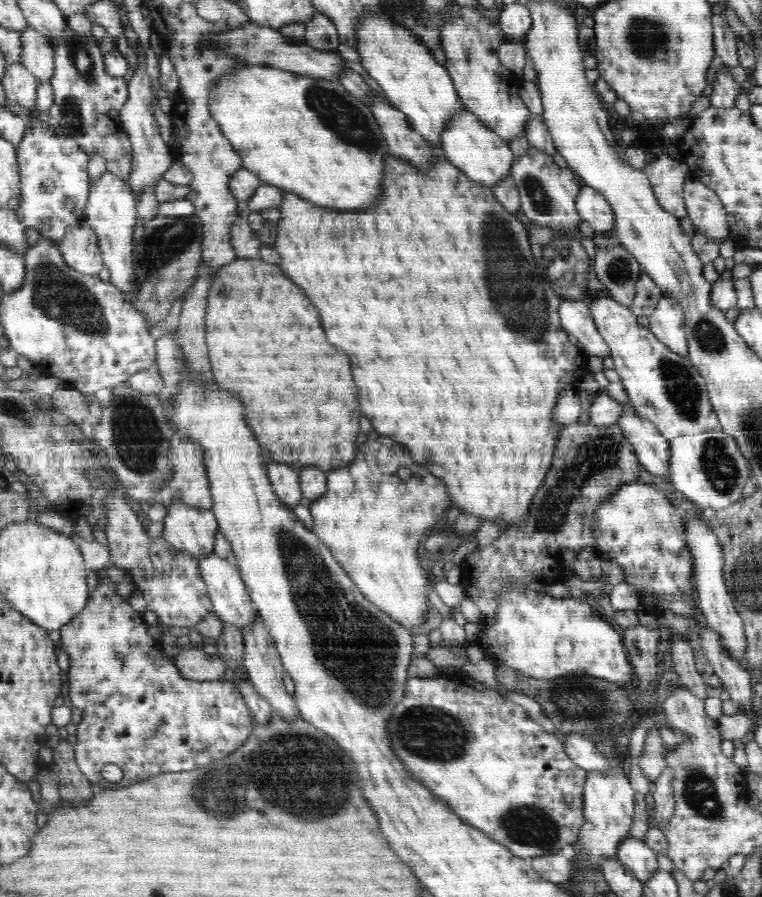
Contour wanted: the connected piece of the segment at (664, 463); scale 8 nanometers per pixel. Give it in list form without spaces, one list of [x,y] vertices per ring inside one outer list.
[[[624,405],[623,411],[616,422],[622,429],[625,440],[635,448],[635,455],[639,462],[646,468],[646,471],[656,478],[668,479],[668,461],[670,460],[669,440],[666,440],[653,422],[638,416],[634,408]]]

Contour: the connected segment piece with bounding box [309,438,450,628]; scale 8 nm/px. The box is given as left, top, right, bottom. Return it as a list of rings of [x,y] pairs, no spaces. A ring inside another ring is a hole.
[[[390,438],[368,440],[358,448],[354,462],[346,468],[332,470],[327,474],[327,485],[323,495],[313,500],[309,507],[314,519],[313,533],[330,549],[352,582],[374,602],[380,610],[388,612],[396,622],[406,628],[419,627],[426,622],[429,613],[427,590],[432,584],[432,575],[420,567],[418,546],[425,538],[426,530],[440,527],[450,509],[448,488],[440,478],[428,474],[418,466],[404,444]],[[400,468],[414,468],[408,480],[398,478]]]

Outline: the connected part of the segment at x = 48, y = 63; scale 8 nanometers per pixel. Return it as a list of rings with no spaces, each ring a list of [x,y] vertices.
[[[27,26],[20,33],[21,63],[40,83],[49,83],[55,69],[55,49],[52,43],[31,26]]]

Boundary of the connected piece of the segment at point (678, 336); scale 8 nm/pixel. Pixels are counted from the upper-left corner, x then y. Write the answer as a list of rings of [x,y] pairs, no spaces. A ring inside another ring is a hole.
[[[663,295],[649,316],[649,330],[658,341],[680,356],[688,354],[684,309],[678,299]]]

